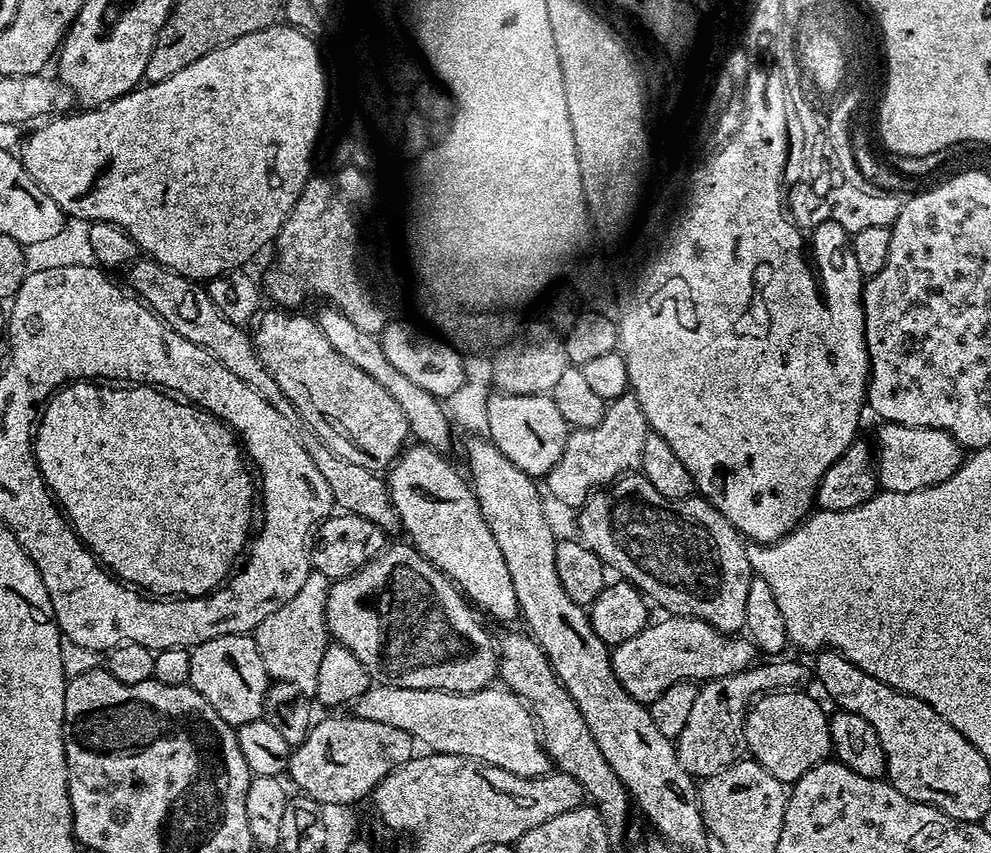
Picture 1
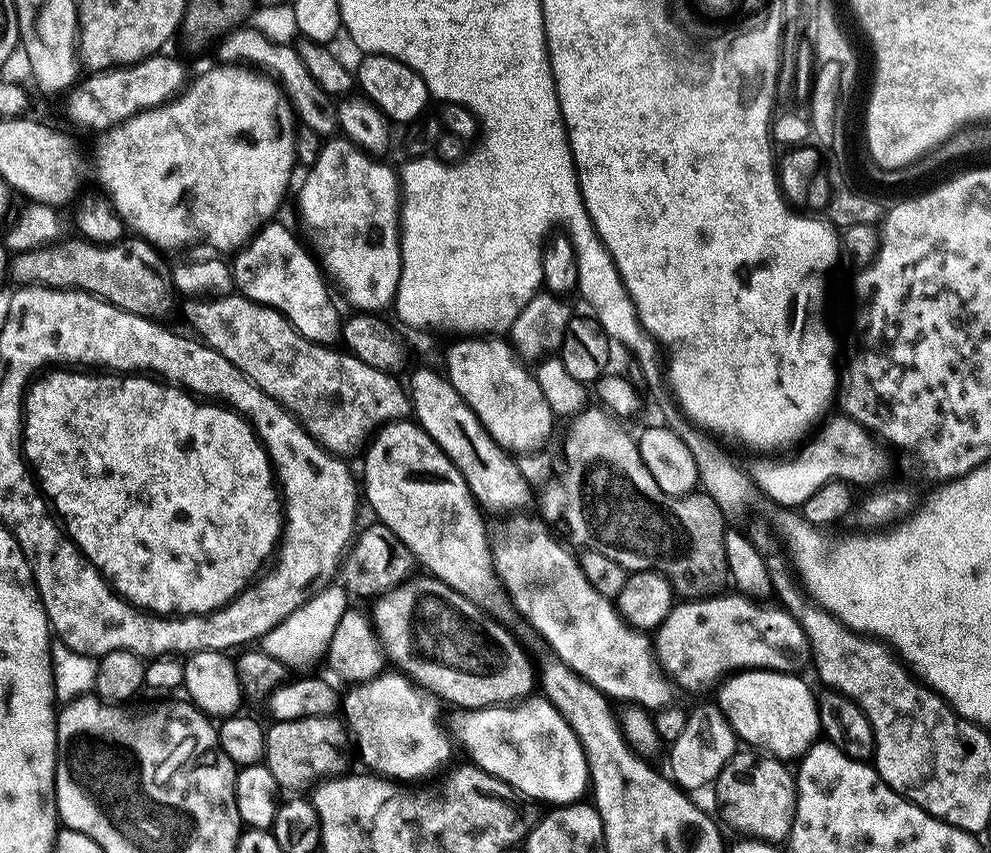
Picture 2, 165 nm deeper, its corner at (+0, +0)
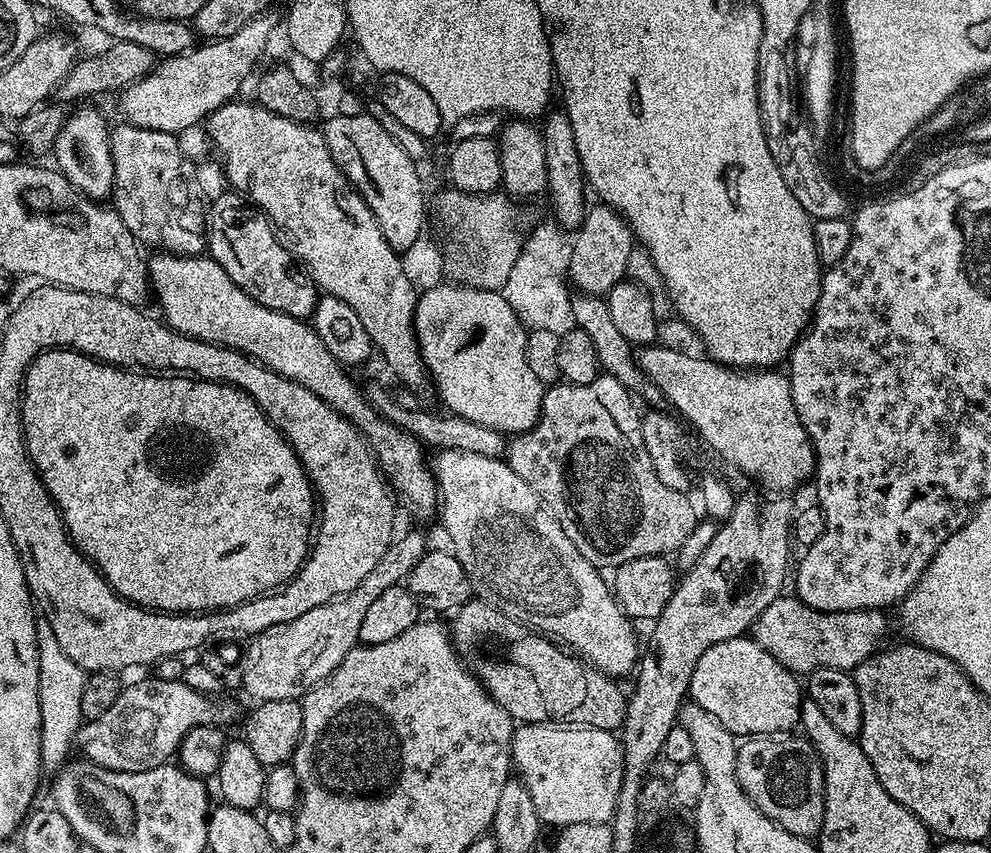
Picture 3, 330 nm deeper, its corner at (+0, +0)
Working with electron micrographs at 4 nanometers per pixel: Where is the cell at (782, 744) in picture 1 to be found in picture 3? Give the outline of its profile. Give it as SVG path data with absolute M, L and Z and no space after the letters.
M747 635L718 642L698 658L688 696L736 738L788 734L800 722L802 684L758 642Z

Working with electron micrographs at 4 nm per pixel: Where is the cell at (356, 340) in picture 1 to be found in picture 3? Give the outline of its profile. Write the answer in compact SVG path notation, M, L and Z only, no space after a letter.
M227 190L216 201L211 201L210 215L207 217L206 225L206 248L213 260L230 274L230 278L250 298L254 298L262 306L266 306L275 312L290 314L294 318L307 321L316 310L318 289L312 283L311 276L298 263L295 255L290 251L289 245L278 235L277 229L273 227L267 216L255 214L253 205L241 193L235 190Z

